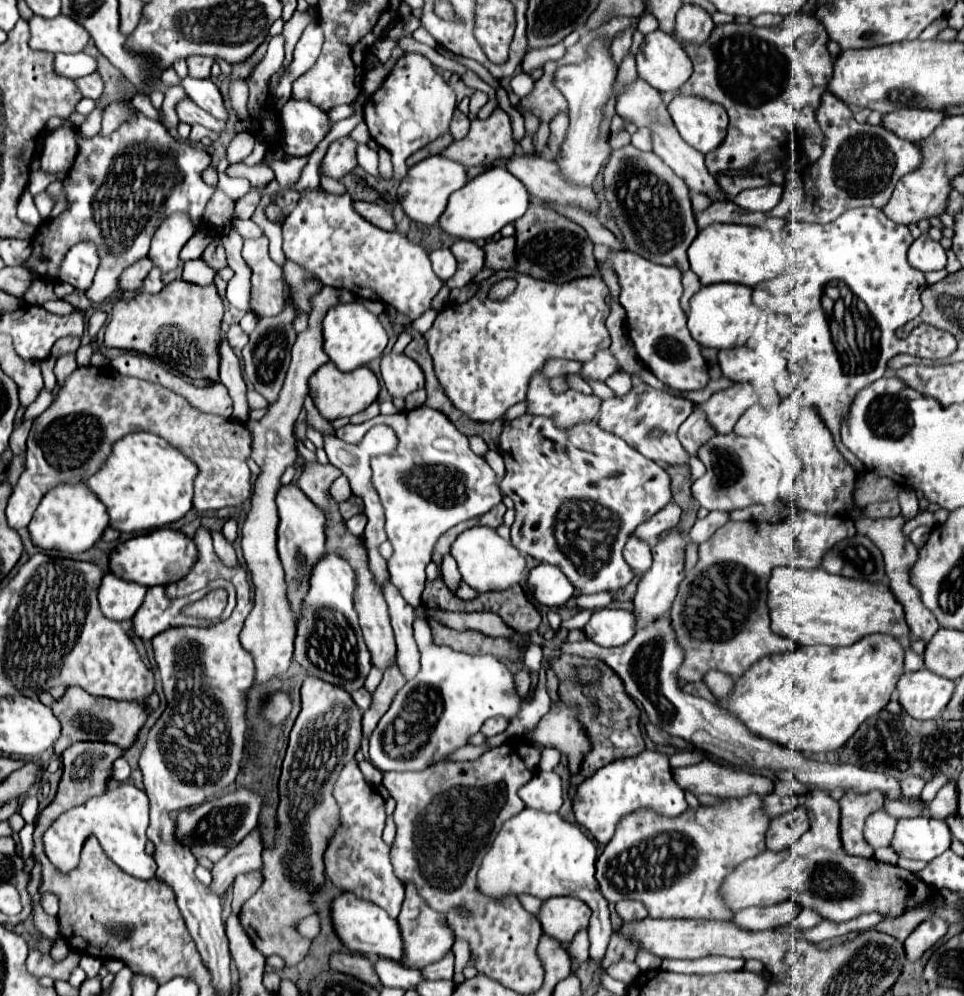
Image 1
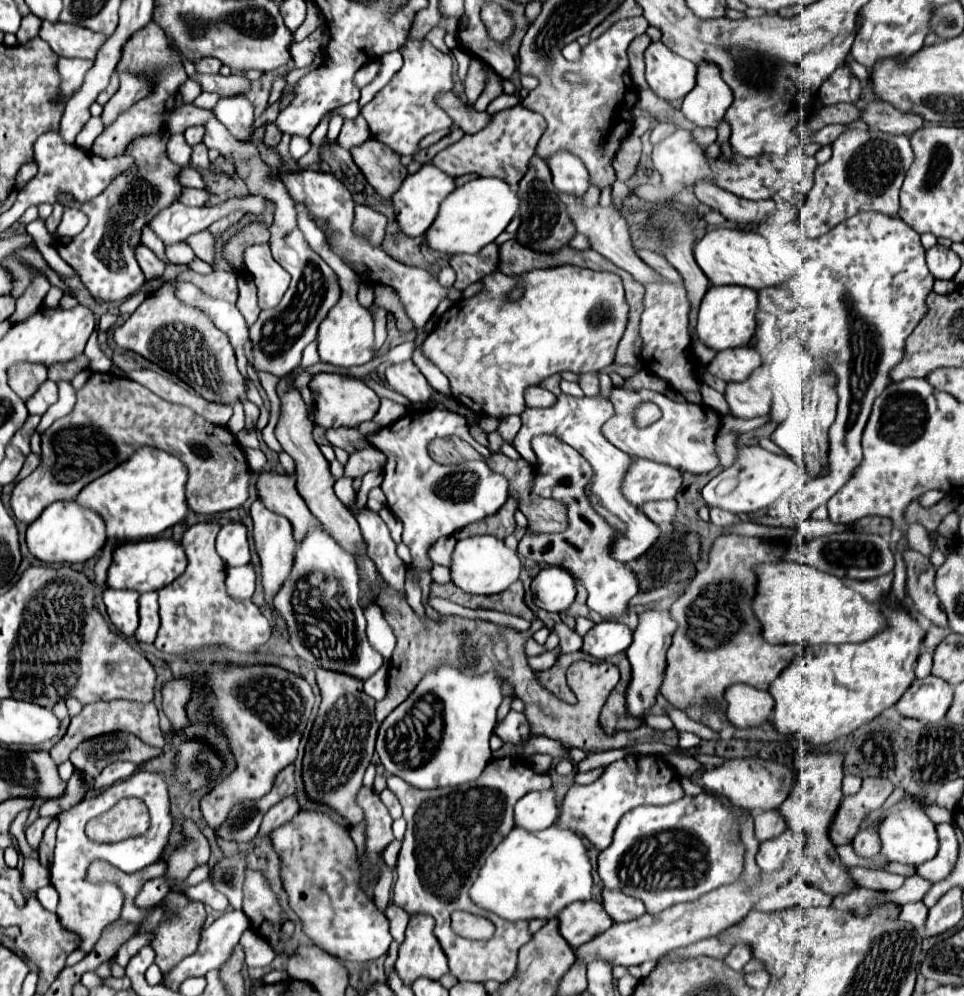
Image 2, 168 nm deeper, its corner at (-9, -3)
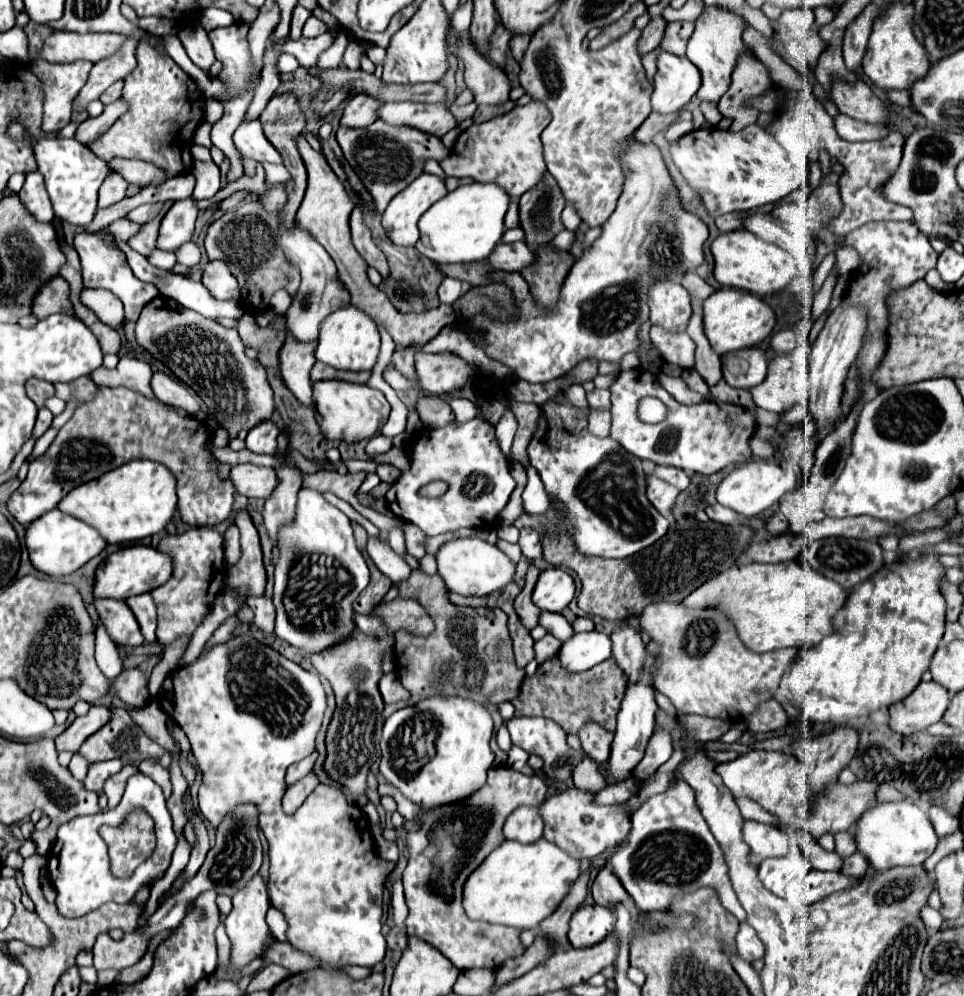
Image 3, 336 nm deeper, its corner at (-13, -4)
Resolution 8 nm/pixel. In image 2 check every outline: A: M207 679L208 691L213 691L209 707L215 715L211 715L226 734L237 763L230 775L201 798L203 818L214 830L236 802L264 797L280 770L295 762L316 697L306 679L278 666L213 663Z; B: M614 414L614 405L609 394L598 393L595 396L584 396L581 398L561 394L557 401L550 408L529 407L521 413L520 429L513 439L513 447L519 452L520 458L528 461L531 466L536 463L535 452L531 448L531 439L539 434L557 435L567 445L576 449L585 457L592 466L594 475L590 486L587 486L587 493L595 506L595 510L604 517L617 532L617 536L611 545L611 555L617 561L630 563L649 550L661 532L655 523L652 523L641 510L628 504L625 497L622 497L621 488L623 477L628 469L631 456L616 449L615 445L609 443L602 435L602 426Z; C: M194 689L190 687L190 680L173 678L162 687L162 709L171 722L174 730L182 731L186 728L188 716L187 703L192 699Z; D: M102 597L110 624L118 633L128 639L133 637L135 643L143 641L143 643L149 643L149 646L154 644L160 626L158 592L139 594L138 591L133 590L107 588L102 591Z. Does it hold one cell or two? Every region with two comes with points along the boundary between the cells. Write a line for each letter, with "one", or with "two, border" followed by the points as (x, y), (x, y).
A: one
B: one
C: one
D: two, border (140, 594), (138, 596), (138, 623), (133, 636)

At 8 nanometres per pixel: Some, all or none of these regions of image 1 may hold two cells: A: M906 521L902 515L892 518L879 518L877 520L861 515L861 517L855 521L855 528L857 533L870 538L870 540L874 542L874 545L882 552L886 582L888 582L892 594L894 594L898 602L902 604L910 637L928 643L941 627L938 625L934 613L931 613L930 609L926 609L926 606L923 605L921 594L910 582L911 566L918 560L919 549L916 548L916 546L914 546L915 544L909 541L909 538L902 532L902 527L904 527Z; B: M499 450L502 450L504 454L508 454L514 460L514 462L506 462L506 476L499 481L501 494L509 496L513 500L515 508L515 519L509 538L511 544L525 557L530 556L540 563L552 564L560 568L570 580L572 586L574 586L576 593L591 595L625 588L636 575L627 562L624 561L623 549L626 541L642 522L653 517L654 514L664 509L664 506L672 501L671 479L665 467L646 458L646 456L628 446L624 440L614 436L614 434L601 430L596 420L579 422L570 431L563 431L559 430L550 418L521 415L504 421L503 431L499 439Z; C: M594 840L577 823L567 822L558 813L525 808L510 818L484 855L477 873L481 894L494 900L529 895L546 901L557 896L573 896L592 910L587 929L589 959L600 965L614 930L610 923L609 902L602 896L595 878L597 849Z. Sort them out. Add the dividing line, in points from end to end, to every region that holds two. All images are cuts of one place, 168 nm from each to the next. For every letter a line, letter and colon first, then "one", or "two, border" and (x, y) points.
A: one
B: one
C: one

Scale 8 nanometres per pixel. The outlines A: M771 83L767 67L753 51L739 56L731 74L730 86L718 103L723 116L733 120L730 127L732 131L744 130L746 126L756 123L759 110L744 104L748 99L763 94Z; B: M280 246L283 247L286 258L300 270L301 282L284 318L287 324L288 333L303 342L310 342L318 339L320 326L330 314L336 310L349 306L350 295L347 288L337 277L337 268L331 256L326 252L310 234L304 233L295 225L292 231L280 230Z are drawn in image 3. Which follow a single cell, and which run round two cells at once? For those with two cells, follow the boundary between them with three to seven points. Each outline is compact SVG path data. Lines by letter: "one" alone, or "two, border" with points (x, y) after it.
A: one
B: one

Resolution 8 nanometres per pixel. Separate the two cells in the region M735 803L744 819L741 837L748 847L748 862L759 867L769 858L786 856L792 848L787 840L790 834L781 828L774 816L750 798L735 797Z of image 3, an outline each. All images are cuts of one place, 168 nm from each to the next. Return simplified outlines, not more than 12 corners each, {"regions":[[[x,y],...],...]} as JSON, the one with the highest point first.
{"regions":[[[735,797],[741,817],[781,827],[757,802]],[[744,819],[748,862],[759,867],[792,848],[781,827]]]}

